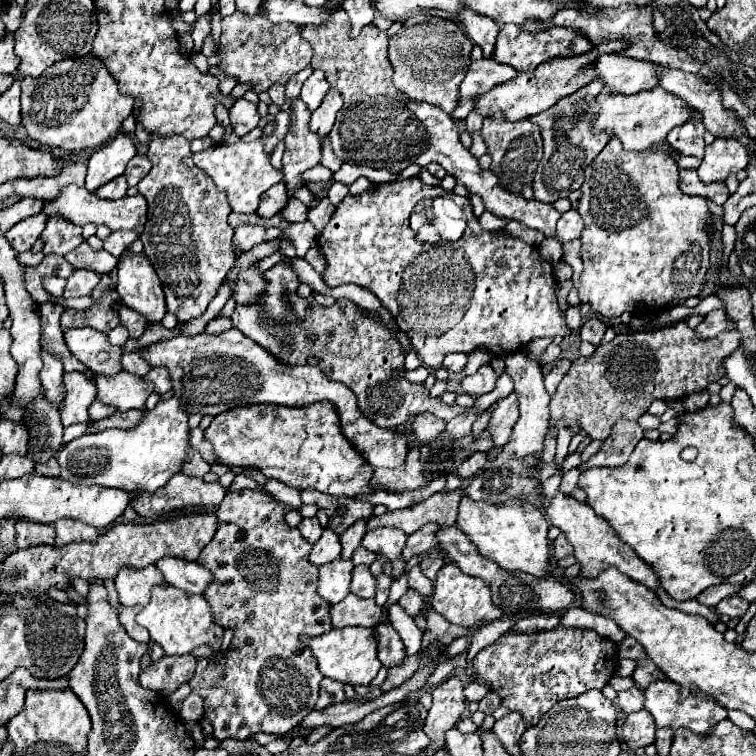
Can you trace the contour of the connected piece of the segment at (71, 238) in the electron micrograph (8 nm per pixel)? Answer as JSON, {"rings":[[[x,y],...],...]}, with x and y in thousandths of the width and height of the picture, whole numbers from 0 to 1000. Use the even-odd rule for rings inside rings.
{"rings":[[[66,287],[61,295],[61,303],[56,308],[58,329],[56,335],[74,335],[74,337],[87,337],[98,332],[111,316],[108,316],[108,300],[95,298],[85,287]]]}

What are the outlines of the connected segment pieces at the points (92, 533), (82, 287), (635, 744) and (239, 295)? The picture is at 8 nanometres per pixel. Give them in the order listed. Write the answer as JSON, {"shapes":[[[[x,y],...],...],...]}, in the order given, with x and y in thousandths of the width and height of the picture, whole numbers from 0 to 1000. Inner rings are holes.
{"shapes":[[[[77,687],[71,692],[74,700],[74,710],[71,710],[71,721],[82,724],[98,716],[127,716],[130,702],[127,697],[119,697],[114,692],[103,692],[98,687]]],[[[101,356],[90,366],[90,377],[85,382],[85,393],[111,393],[119,390],[127,374],[132,372],[132,364],[119,356]]],[[[847,938],[841,943],[833,943],[825,951],[820,978],[823,978],[823,983],[831,985],[831,991],[841,993],[847,988],[862,985],[865,970],[868,970],[868,959],[862,956],[862,946],[857,946],[857,940]]],[[[333,351],[331,356],[317,361],[307,393],[312,396],[312,401],[336,401],[339,396],[344,396],[347,382],[349,382],[349,366],[339,358],[339,351]]]]}

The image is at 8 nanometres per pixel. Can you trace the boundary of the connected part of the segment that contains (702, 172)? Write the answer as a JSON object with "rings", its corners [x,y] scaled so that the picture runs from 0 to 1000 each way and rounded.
{"rings":[[[947,184],[942,192],[934,192],[934,205],[929,210],[929,218],[923,221],[923,234],[931,242],[958,239],[966,229],[976,229],[987,221],[989,221],[989,202],[984,194],[979,194],[979,189],[974,189],[968,184]]]}

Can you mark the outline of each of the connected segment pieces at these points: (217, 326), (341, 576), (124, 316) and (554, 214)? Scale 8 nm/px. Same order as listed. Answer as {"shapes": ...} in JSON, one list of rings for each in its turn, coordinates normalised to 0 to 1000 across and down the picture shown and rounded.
{"shapes":[[[[304,419],[280,422],[280,425],[272,430],[272,440],[280,440],[280,443],[294,440],[294,438],[302,438],[302,435],[307,435],[307,425],[304,425]]],[[[444,739],[421,750],[421,787],[434,798],[450,798],[463,784],[468,745],[460,739]]],[[[153,403],[153,409],[156,409],[156,414],[159,414],[161,430],[172,438],[172,448],[183,448],[183,446],[193,438],[196,425],[193,425],[190,419],[185,419],[180,411],[175,411],[175,409],[164,406],[164,403]]],[[[451,11],[446,13],[444,28],[429,28],[426,33],[402,36],[399,46],[413,60],[413,91],[426,91],[437,115],[452,123],[455,139],[447,147],[444,163],[437,173],[437,187],[442,202],[471,218],[487,218],[495,224],[532,226],[545,216],[563,221],[566,216],[582,216],[595,231],[606,237],[622,255],[638,261],[643,276],[656,287],[680,290],[701,303],[717,306],[722,313],[733,313],[735,292],[741,282],[722,269],[709,263],[693,263],[685,255],[675,255],[661,247],[659,234],[651,226],[632,221],[632,213],[611,194],[606,184],[606,168],[601,157],[582,147],[577,139],[542,134],[529,126],[519,112],[519,86],[513,83],[513,49],[495,33],[481,36],[471,52],[460,52],[460,20]]]]}

